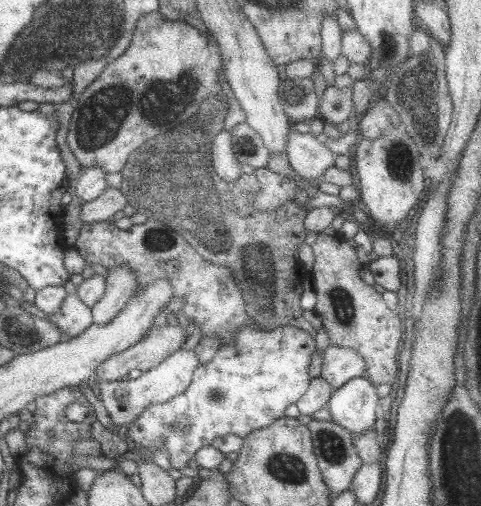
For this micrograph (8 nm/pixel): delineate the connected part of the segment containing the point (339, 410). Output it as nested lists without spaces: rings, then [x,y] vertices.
[[[353,377],[336,389],[326,405],[334,423],[341,425],[351,434],[360,435],[372,429],[376,421],[376,407],[381,401],[377,387],[368,377]]]

